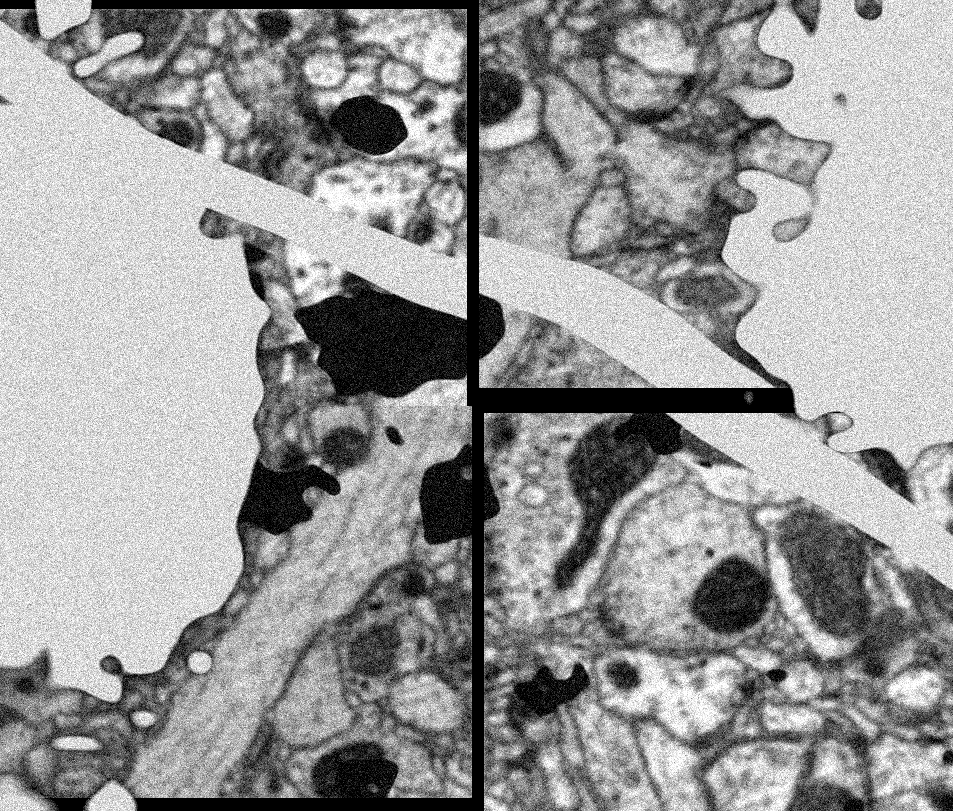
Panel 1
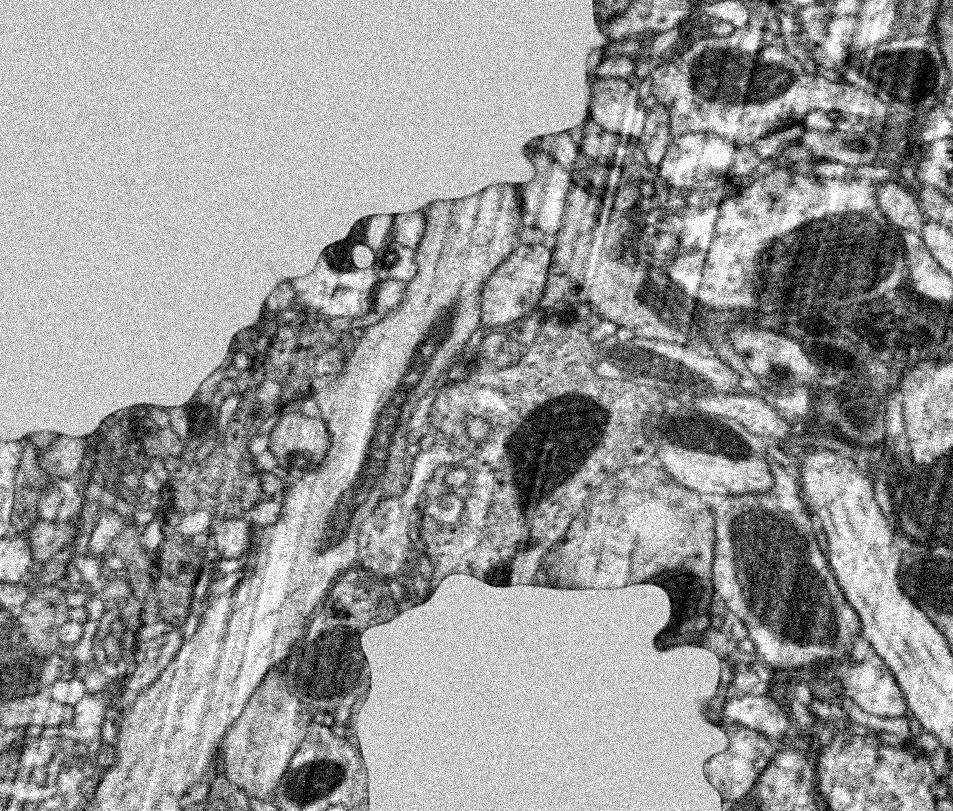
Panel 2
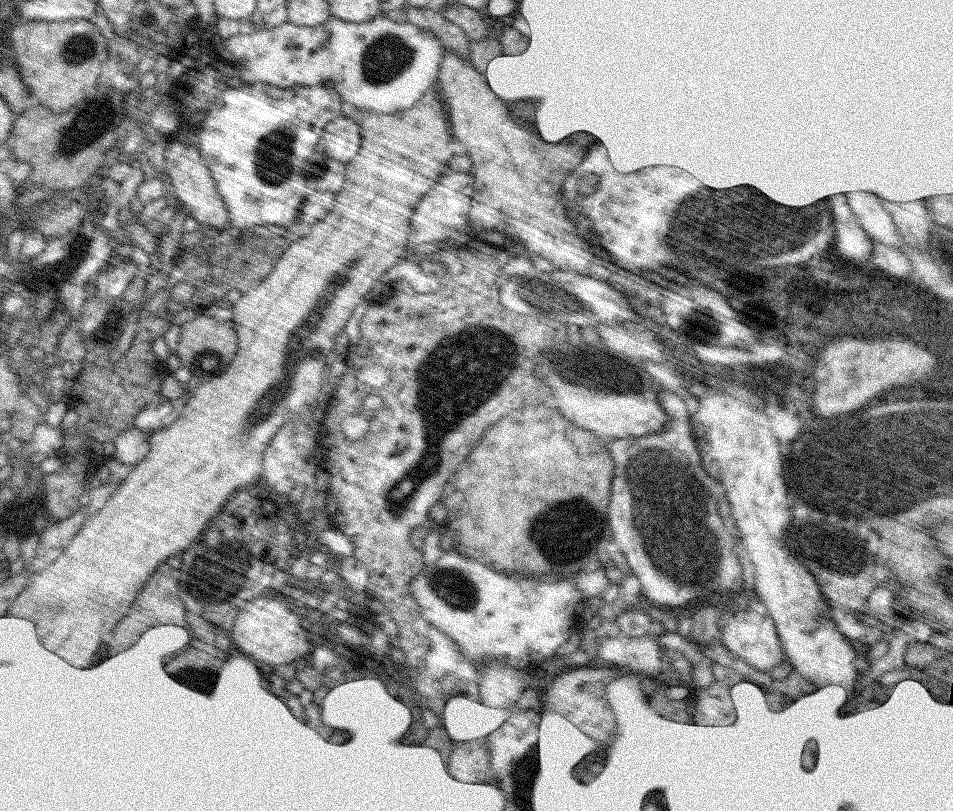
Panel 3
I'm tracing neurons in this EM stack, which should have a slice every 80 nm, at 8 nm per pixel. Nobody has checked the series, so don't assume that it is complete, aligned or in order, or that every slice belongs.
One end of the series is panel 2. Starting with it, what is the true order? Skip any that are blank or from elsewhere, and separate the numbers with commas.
2, 3, 1

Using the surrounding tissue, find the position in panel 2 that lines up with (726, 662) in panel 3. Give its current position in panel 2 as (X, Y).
(841, 707)

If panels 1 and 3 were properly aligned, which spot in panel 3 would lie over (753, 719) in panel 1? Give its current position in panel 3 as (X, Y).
(582, 645)

